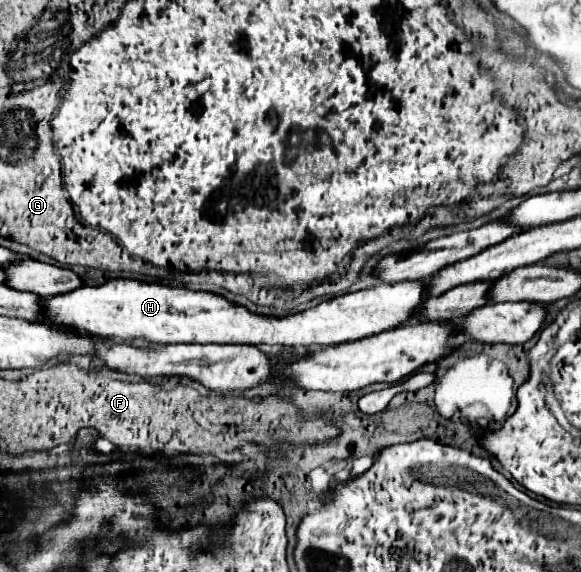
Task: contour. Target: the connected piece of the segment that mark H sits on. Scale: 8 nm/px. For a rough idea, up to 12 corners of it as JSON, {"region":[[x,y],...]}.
{"region":[[108,279],[46,321],[150,343],[334,345],[412,319],[426,281],[274,317],[210,291]]}

